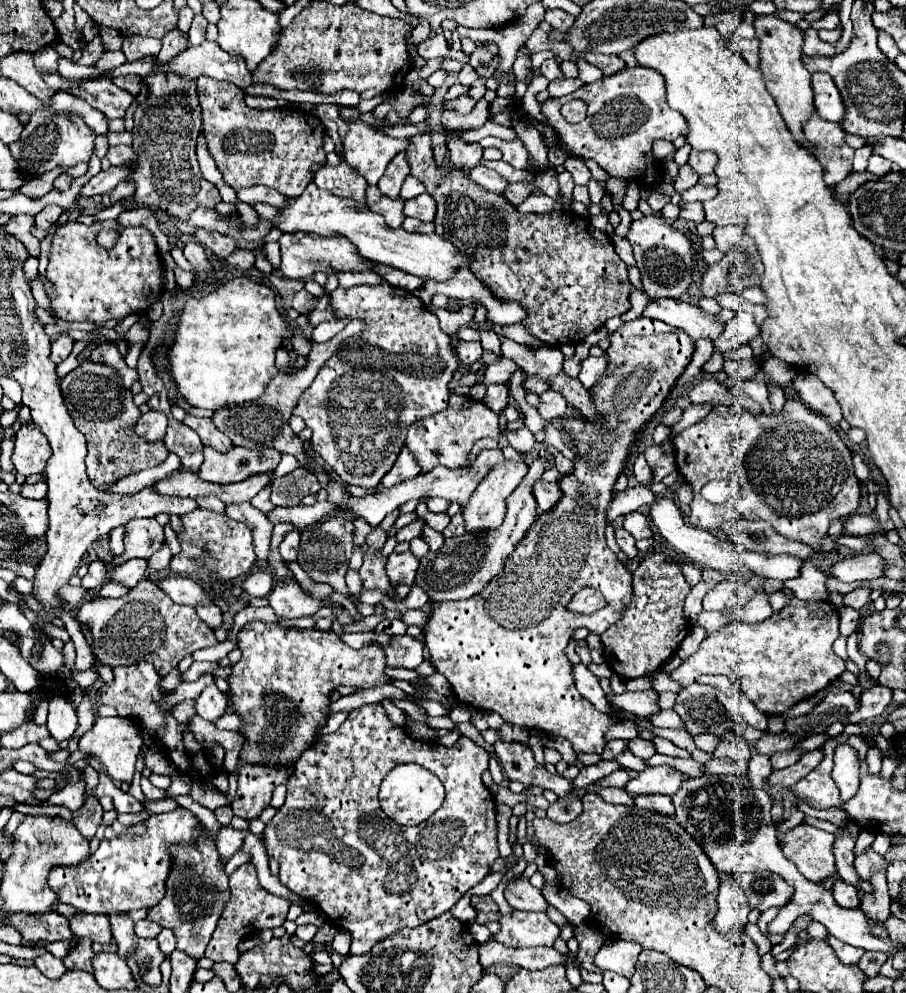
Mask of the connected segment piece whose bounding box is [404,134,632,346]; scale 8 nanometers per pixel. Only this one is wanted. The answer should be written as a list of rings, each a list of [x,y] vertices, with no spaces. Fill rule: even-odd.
[[[416,134],[408,138],[408,148],[404,150],[406,160],[410,162],[410,174],[426,184],[426,192],[436,198],[436,232],[452,242],[458,250],[470,254],[474,258],[470,270],[478,280],[486,282],[490,290],[498,298],[514,298],[526,310],[530,310],[530,318],[524,326],[546,344],[562,346],[562,344],[580,344],[588,334],[596,332],[608,318],[624,314],[630,308],[630,280],[626,264],[614,252],[612,240],[596,230],[590,220],[574,212],[552,212],[552,214],[518,214],[514,206],[498,192],[486,192],[476,186],[468,174],[452,168],[452,172],[440,170],[432,160],[430,134]]]

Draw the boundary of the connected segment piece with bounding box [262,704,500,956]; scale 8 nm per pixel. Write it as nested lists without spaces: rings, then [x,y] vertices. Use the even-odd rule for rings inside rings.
[[[370,704],[370,706],[362,706],[356,708],[348,714],[348,718],[342,722],[342,726],[326,736],[320,736],[318,742],[306,750],[306,754],[302,754],[302,758],[298,758],[298,766],[294,766],[294,772],[290,774],[286,786],[286,802],[276,810],[274,818],[266,824],[264,832],[262,832],[262,842],[268,850],[270,856],[274,856],[280,864],[280,882],[284,886],[288,886],[292,892],[300,894],[306,902],[314,904],[320,908],[320,912],[324,912],[330,918],[330,924],[334,924],[336,928],[344,928],[352,934],[352,946],[350,946],[350,954],[358,956],[358,954],[366,954],[374,944],[378,944],[382,938],[390,938],[390,934],[396,934],[402,928],[414,928],[414,926],[422,926],[428,920],[448,912],[464,894],[468,894],[468,890],[472,890],[474,886],[478,886],[488,874],[490,874],[490,866],[494,864],[494,860],[500,856],[498,852],[498,824],[496,824],[496,804],[494,798],[490,796],[490,790],[484,786],[482,782],[482,772],[488,768],[488,752],[484,748],[480,748],[476,742],[472,742],[466,736],[460,736],[460,740],[452,746],[452,748],[444,748],[438,742],[424,742],[424,740],[416,740],[412,738],[406,730],[394,726],[390,722],[390,718],[386,716],[384,708],[380,704]],[[404,762],[416,762],[428,770],[432,770],[440,782],[446,788],[446,798],[444,804],[422,824],[418,826],[398,826],[392,818],[386,818],[386,814],[382,814],[380,810],[380,802],[378,802],[378,790],[380,790],[380,782],[384,780],[384,776],[396,768],[398,764]]]

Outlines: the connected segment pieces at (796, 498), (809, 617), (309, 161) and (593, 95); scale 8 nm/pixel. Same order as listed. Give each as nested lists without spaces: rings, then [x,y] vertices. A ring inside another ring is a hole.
[[[788,400],[780,414],[762,414],[754,418],[738,404],[716,406],[704,420],[680,432],[674,440],[678,472],[692,486],[694,506],[690,506],[690,524],[708,532],[720,530],[722,522],[730,522],[736,516],[744,520],[764,520],[778,534],[790,540],[798,540],[818,550],[826,532],[834,520],[850,518],[860,504],[860,482],[854,476],[852,454],[838,432],[826,422],[824,416],[812,412],[798,400]],[[708,480],[738,480],[740,494],[726,504],[712,504],[702,498],[700,490]]]
[[[784,590],[784,592],[790,596],[790,604],[786,608],[772,614],[768,620],[760,624],[744,624],[740,620],[730,622],[716,634],[708,636],[698,648],[698,652],[686,658],[668,676],[674,682],[678,682],[680,688],[686,688],[702,674],[724,674],[734,684],[738,684],[738,688],[748,696],[748,700],[766,716],[782,716],[784,712],[794,708],[800,700],[810,698],[818,690],[824,690],[826,686],[830,686],[846,670],[844,660],[832,652],[832,644],[840,636],[838,612],[830,602],[814,602],[814,600],[806,602],[806,600],[792,596],[790,590]]]
[[[202,76],[196,80],[196,86],[198,86],[198,100],[202,106],[202,116],[204,116],[202,128],[206,134],[208,150],[210,150],[212,158],[216,160],[216,168],[224,176],[224,182],[230,188],[234,188],[236,192],[240,192],[248,186],[264,184],[268,188],[278,190],[284,196],[298,196],[308,186],[308,180],[310,180],[308,168],[316,163],[326,164],[326,152],[323,148],[325,130],[322,122],[316,116],[314,116],[314,124],[312,124],[310,116],[300,110],[248,108],[244,104],[244,90],[240,90],[238,86],[234,86],[230,82],[220,82],[220,80]]]
[[[626,68],[614,76],[584,84],[576,92],[562,98],[548,98],[540,104],[540,112],[556,130],[560,140],[570,146],[574,156],[592,158],[610,176],[626,180],[648,180],[648,170],[654,164],[652,142],[662,138],[674,142],[678,136],[688,136],[686,118],[672,110],[666,102],[664,78],[650,68]],[[580,98],[588,104],[588,116],[580,124],[568,124],[560,118],[562,102]]]

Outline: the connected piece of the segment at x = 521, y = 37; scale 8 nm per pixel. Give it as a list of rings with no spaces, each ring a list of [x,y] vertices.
[[[532,4],[526,14],[518,20],[516,26],[506,26],[506,28],[475,29],[458,25],[456,31],[460,38],[470,38],[475,43],[496,42],[500,48],[500,64],[498,72],[512,72],[512,62],[516,60],[518,48],[524,44],[524,40],[532,34],[532,30],[542,22],[544,18],[544,6]]]

